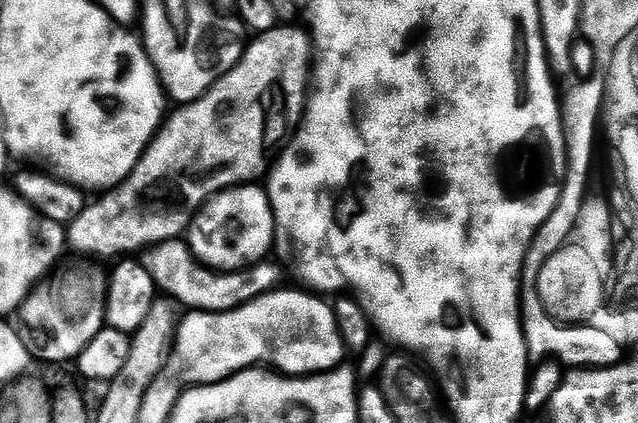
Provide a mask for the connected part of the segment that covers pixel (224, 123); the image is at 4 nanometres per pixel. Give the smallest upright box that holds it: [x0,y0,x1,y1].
[67,23,315,259]

